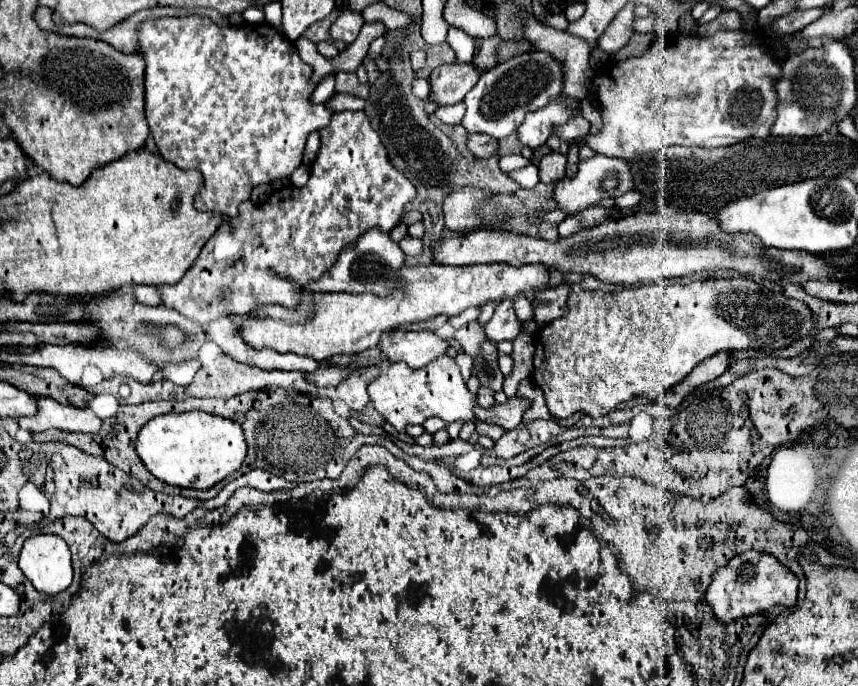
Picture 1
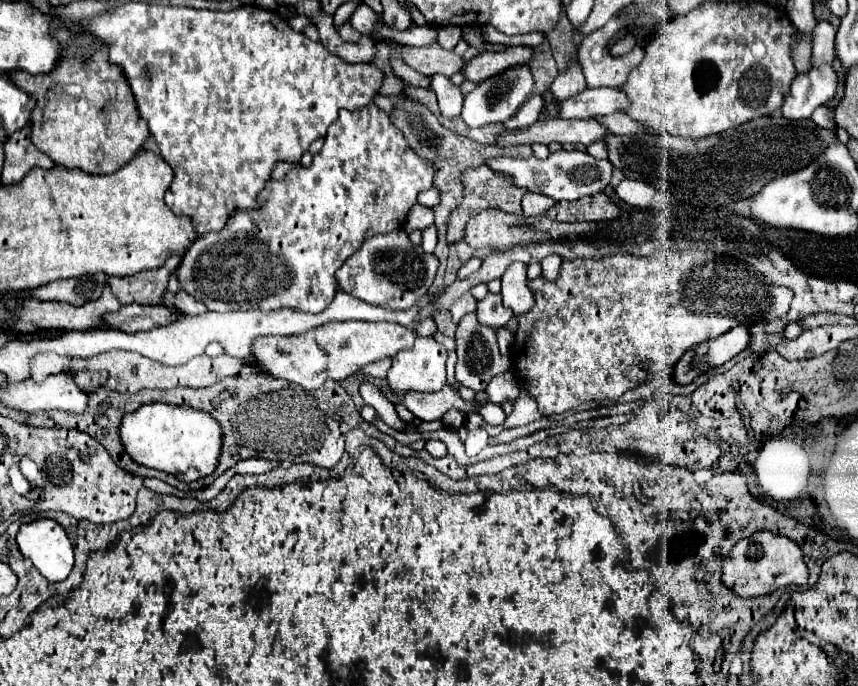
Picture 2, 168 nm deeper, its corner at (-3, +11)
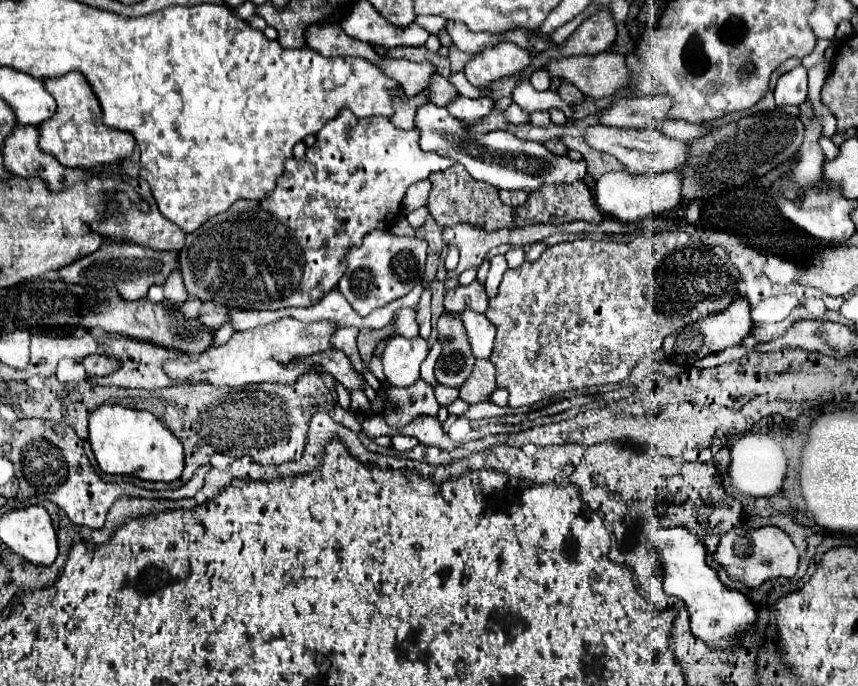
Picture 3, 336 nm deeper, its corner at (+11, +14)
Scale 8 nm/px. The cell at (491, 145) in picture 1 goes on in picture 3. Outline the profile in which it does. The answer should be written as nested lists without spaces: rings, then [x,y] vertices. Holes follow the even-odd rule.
[[[596,125],[586,129],[586,141],[604,153],[614,155],[618,161],[622,161],[630,173],[642,175],[642,173],[664,173],[674,171],[682,167],[690,157],[690,147],[684,141],[670,139],[664,133],[650,129],[650,131],[628,131],[628,129],[614,129],[606,125]]]

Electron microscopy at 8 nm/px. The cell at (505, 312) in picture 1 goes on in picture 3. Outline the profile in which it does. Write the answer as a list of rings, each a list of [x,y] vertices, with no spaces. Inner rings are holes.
[[[476,279],[466,287],[458,285],[454,289],[448,289],[446,295],[444,295],[444,307],[446,307],[446,311],[472,309],[476,313],[484,313],[486,307],[488,307],[488,297],[486,297],[484,283],[480,283]]]

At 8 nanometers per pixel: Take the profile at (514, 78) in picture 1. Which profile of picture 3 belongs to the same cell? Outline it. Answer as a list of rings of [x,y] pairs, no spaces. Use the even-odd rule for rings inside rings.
[[[460,97],[458,101],[448,105],[448,111],[452,117],[466,121],[468,125],[484,119],[490,111],[492,111],[492,99],[468,99],[468,97]]]

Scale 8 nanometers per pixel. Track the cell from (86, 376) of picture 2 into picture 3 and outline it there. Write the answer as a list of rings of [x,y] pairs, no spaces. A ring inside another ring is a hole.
[[[88,355],[82,361],[86,375],[110,375],[114,369],[118,369],[118,361],[114,357],[102,357],[102,355]]]

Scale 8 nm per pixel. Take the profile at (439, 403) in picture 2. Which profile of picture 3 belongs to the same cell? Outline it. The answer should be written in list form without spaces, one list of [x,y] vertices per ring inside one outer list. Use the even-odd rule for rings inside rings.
[[[332,349],[330,353],[314,353],[314,357],[310,357],[310,361],[314,361],[314,365],[322,365],[322,373],[330,373],[348,391],[352,391],[356,387],[364,389],[364,385],[366,385],[364,377],[360,377],[360,373],[356,373],[350,367],[350,359],[342,351]]]

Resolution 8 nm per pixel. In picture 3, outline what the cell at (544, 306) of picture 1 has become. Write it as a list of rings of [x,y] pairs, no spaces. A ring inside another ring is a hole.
[[[514,247],[514,249],[510,249],[504,257],[506,257],[506,261],[508,261],[508,267],[510,267],[510,269],[516,269],[516,267],[520,267],[520,265],[524,263],[524,249],[522,249],[522,247]]]

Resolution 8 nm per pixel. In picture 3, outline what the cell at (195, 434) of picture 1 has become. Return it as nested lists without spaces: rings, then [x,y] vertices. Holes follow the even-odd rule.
[[[100,405],[88,417],[88,441],[104,473],[138,475],[144,481],[174,481],[184,469],[182,443],[152,413],[122,405]]]

